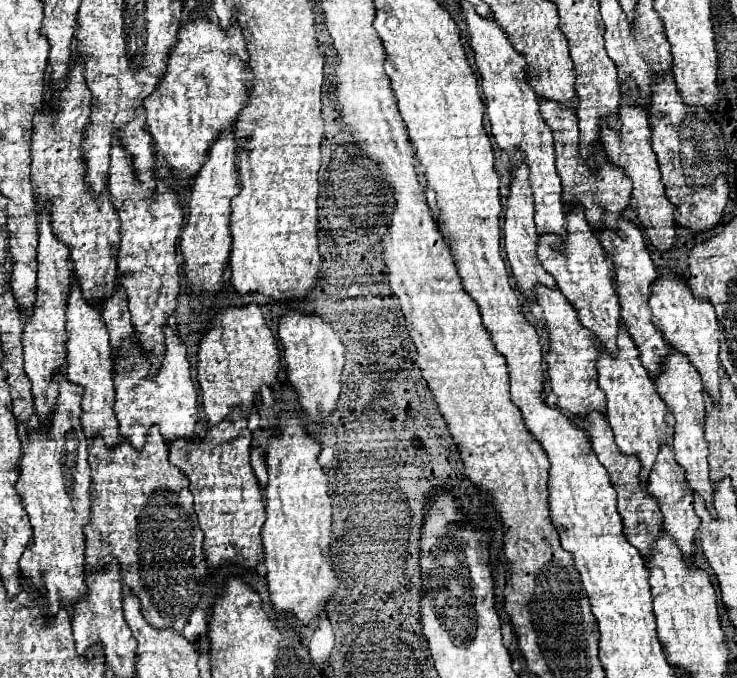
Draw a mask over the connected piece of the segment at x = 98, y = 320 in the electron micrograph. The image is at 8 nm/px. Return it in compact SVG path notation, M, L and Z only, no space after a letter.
M72 277L72 289L68 293L68 365L66 365L66 379L76 383L84 389L82 393L82 415L80 423L84 429L86 439L102 437L106 445L112 449L122 439L118 433L118 421L114 415L114 383L112 383L112 349L108 343L108 329L102 321L100 309L96 305L88 305L80 293L76 279Z

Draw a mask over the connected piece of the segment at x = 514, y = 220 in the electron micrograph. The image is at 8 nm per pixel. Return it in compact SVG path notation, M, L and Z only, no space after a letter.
M520 165L512 173L508 207L504 215L504 249L506 249L508 263L512 267L512 275L516 279L516 285L526 299L536 299L536 285L546 285L550 289L556 287L556 281L544 271L536 255L536 241L538 241L538 233L534 225L534 201L532 201L532 187L528 185L528 167Z

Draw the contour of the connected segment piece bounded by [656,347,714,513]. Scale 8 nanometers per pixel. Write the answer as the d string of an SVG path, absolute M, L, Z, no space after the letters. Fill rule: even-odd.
M670 347L670 355L664 357L664 371L660 373L660 377L656 379L656 389L662 397L662 401L666 401L670 413L676 419L674 425L674 439L672 439L672 451L674 451L674 459L676 463L686 471L686 483L690 485L690 489L694 493L698 493L708 511L714 513L712 509L712 483L708 479L708 443L704 439L704 395L702 395L702 381L698 371L690 365L688 357L682 357L682 353L676 353Z

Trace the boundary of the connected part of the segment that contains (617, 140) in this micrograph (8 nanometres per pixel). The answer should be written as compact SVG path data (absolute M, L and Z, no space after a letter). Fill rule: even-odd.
M632 79L622 83L622 107L620 107L620 121L622 121L622 133L616 133L602 125L602 147L608 155L608 159L622 167L626 177L632 181L632 201L638 213L638 221L642 229L646 229L646 237L650 239L668 239L668 249L672 249L676 241L676 225L674 225L674 205L666 199L664 185L660 181L660 167L656 161L656 153L650 147L650 125L648 125L648 113L644 113L644 107L632 107L628 105L630 97L636 97L636 85Z

